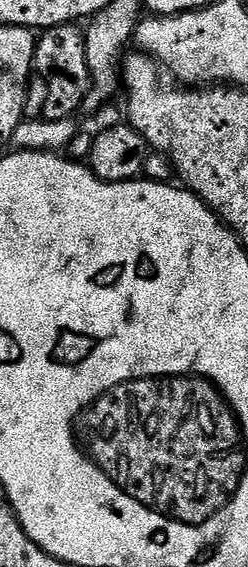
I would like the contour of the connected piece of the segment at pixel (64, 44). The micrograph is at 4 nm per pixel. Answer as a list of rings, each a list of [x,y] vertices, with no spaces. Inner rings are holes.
[[[61,23],[55,27],[47,27],[37,36],[34,44],[34,71],[42,74],[46,82],[46,100],[42,103],[41,118],[60,121],[77,116],[77,111],[83,110],[86,94],[90,88],[88,73],[88,57],[84,57],[84,31],[81,26],[72,23]]]

